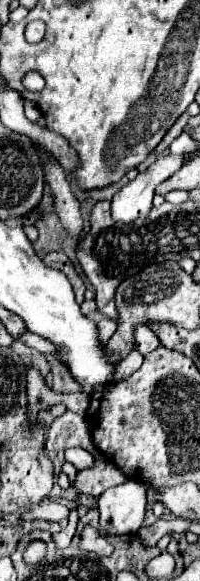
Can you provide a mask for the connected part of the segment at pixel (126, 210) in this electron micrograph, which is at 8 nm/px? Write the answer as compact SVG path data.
M181 155L159 157L145 173L139 173L119 193L113 195L111 219L121 225L131 225L135 219L147 217L147 213L153 207L155 187L163 183L169 175L173 175L181 165L183 165Z

